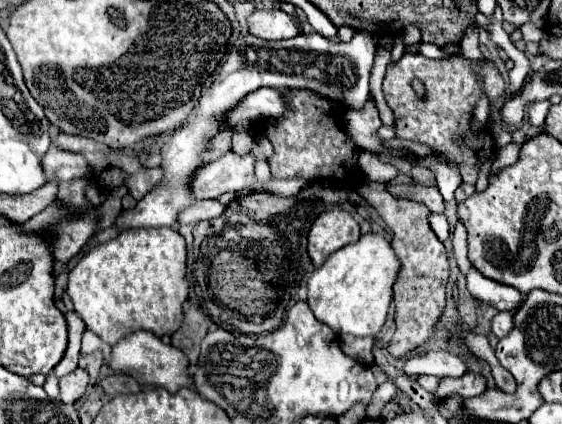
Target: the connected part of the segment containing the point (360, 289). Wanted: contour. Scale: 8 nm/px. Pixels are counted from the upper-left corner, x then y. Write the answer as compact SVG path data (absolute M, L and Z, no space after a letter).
M366 233L360 241L332 253L308 281L308 305L316 319L338 335L376 335L388 315L392 287L400 275L400 261L392 245L378 233Z

